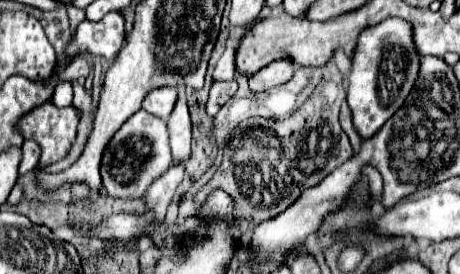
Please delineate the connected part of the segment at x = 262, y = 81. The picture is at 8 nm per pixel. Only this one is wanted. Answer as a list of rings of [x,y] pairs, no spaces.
[[[285,56],[277,58],[249,78],[249,88],[251,92],[265,92],[273,86],[285,84],[287,80],[291,80],[295,70],[297,70],[297,64],[291,58],[285,58]]]

